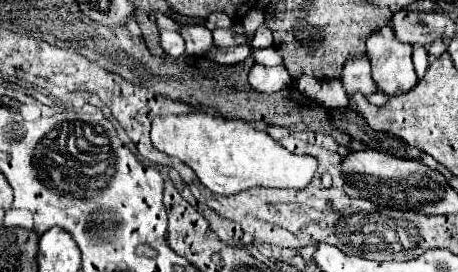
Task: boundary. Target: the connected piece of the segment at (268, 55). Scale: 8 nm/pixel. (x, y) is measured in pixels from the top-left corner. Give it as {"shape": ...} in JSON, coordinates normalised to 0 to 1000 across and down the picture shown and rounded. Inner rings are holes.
{"shape":[[[598,169],[576,180],[557,180],[552,206],[557,224],[585,246],[618,239],[618,217]]]}

